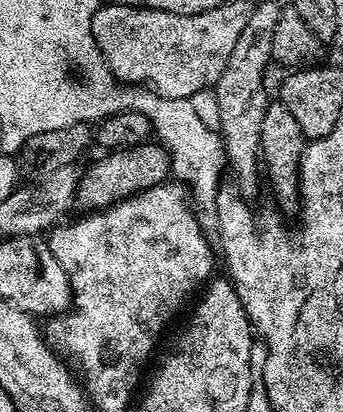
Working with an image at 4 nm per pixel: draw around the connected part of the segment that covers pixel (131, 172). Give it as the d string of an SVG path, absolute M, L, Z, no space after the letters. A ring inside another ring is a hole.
M156 142L137 144L130 148L109 151L98 159L88 171L83 171L79 188L75 192L75 203L81 211L101 211L118 200L132 196L144 189L163 183L170 174L170 161L166 149Z

